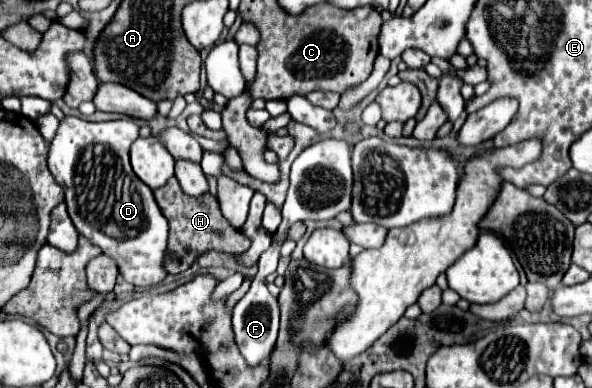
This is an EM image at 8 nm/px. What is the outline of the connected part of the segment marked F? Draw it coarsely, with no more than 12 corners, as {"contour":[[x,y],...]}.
{"contour":[[263,284],[233,308],[233,334],[247,366],[275,346],[277,298]]}

